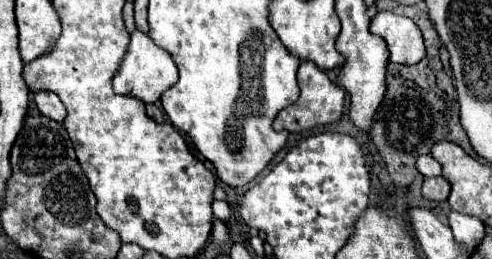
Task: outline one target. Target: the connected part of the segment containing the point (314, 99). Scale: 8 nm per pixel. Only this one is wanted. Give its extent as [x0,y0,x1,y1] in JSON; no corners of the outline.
[273,61,345,133]

